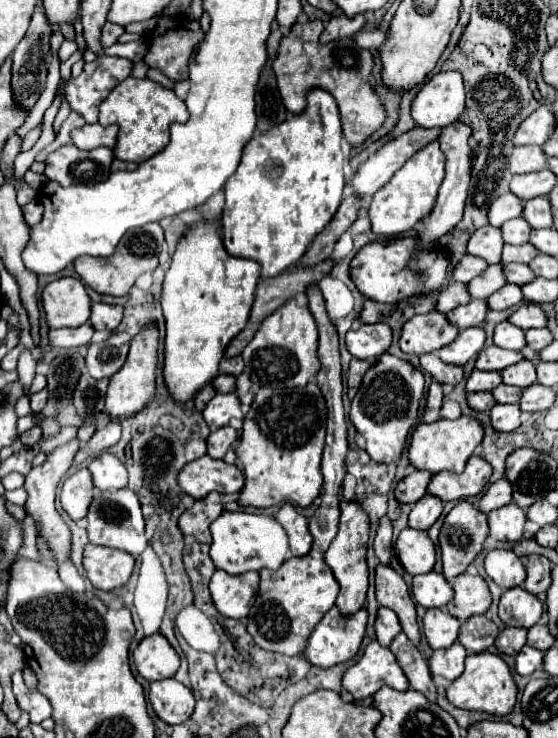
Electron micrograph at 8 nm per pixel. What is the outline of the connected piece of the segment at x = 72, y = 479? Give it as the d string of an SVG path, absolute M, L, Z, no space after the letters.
M79 468L71 474L61 488L61 506L69 514L71 520L79 520L87 516L89 502L93 498L93 482L91 472L87 468Z

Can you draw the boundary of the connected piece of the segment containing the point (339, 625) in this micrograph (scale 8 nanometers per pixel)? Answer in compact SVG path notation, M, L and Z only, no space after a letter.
M333 606L311 632L303 656L313 666L321 668L331 668L335 664L347 662L357 654L365 626L367 608L361 608L351 616L343 616L337 606Z

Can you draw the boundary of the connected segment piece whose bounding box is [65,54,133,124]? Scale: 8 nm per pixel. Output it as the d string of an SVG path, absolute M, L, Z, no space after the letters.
M101 54L97 60L85 64L81 76L67 84L67 102L71 110L79 112L89 124L97 122L101 100L125 78L131 76L133 62L127 58L111 58Z

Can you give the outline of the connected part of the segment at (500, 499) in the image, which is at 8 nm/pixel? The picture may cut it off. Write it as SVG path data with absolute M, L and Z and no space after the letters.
M501 478L489 486L489 490L485 492L485 496L479 502L479 508L485 512L491 512L509 502L511 502L511 482L507 478Z

